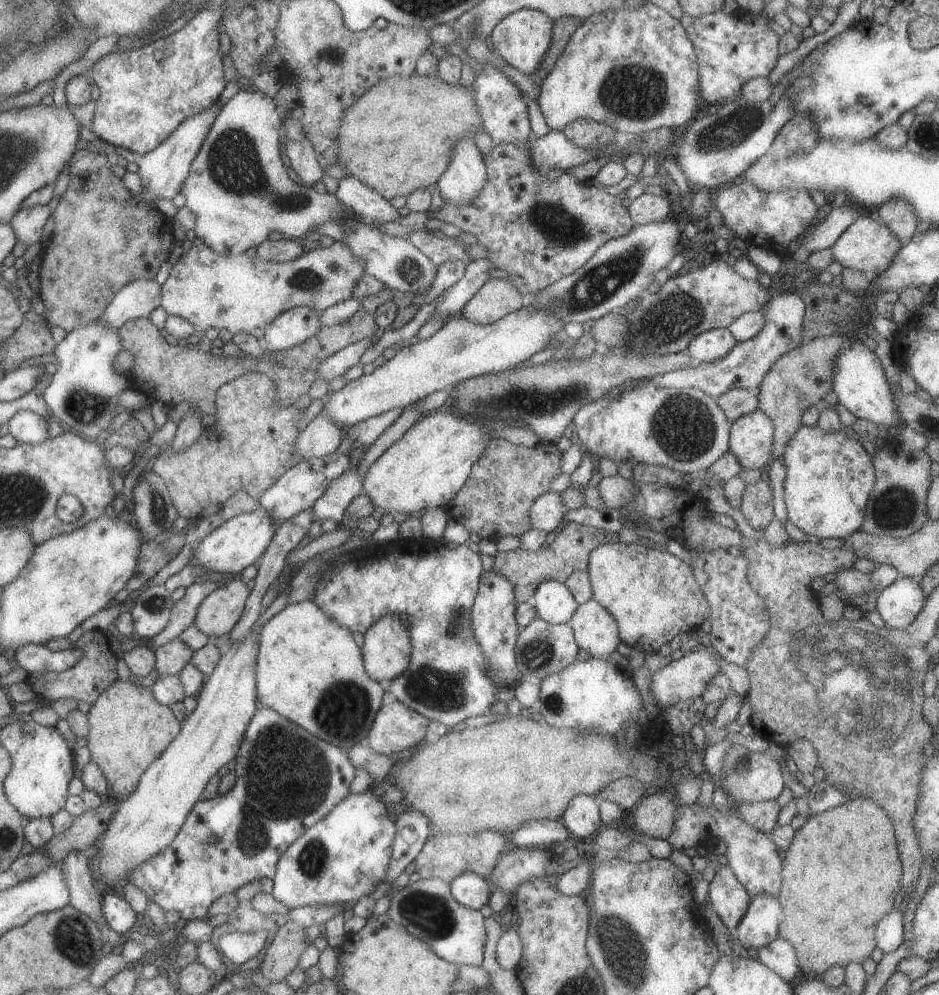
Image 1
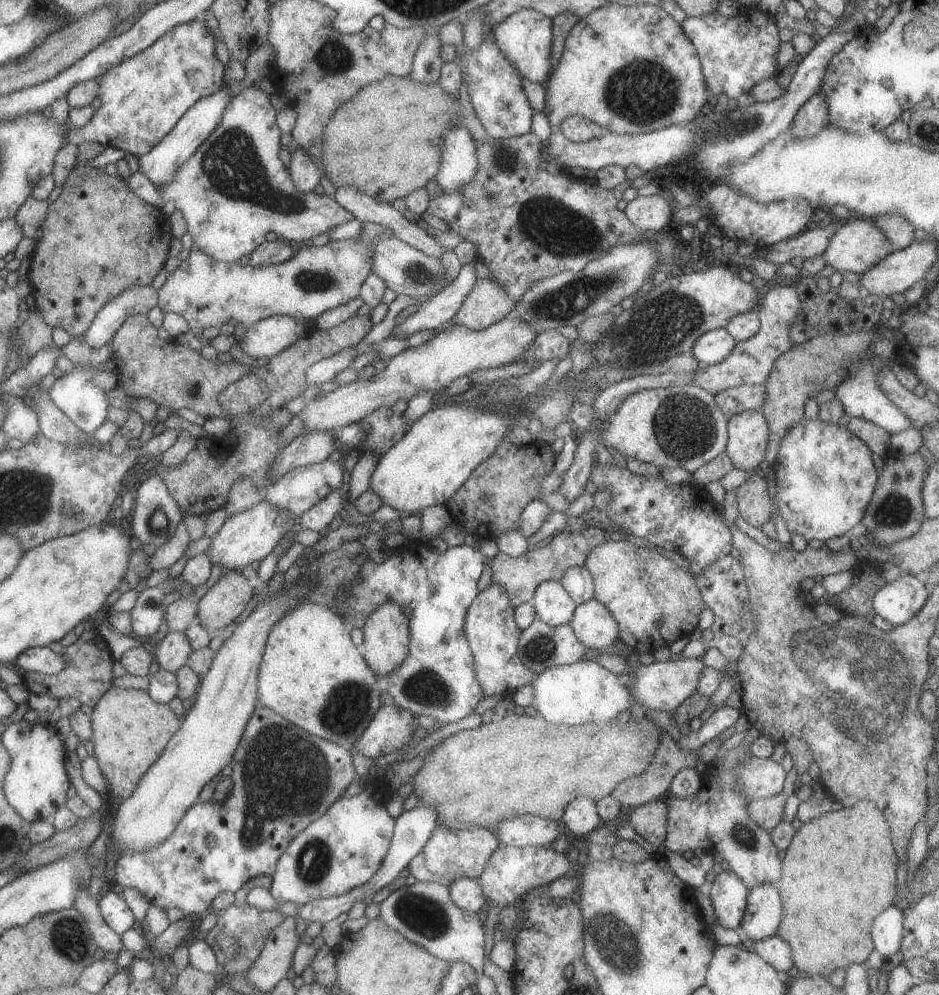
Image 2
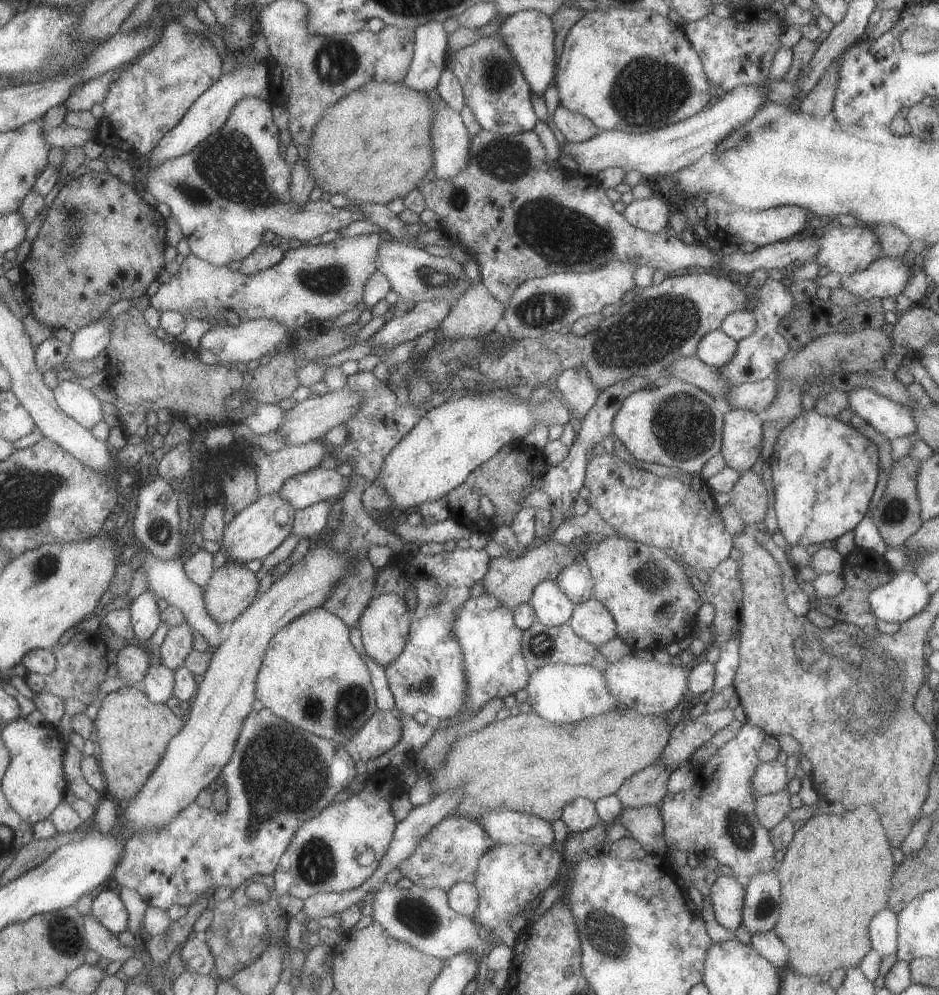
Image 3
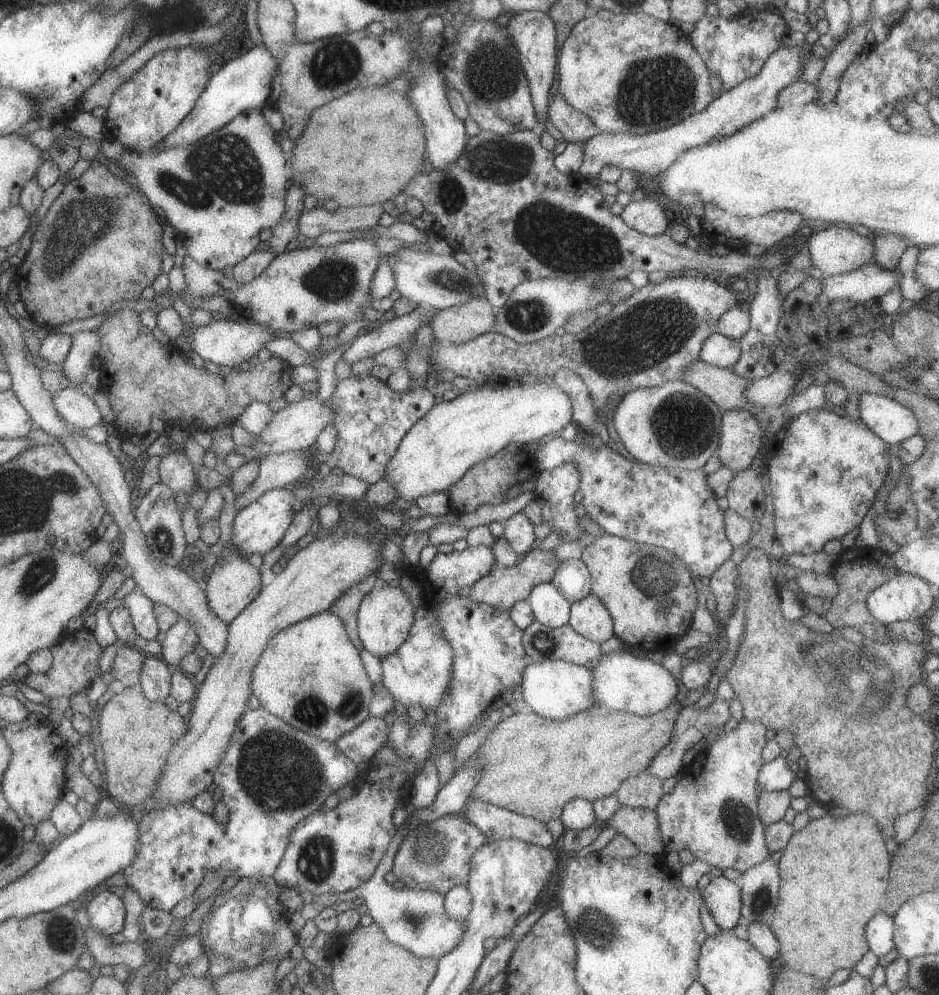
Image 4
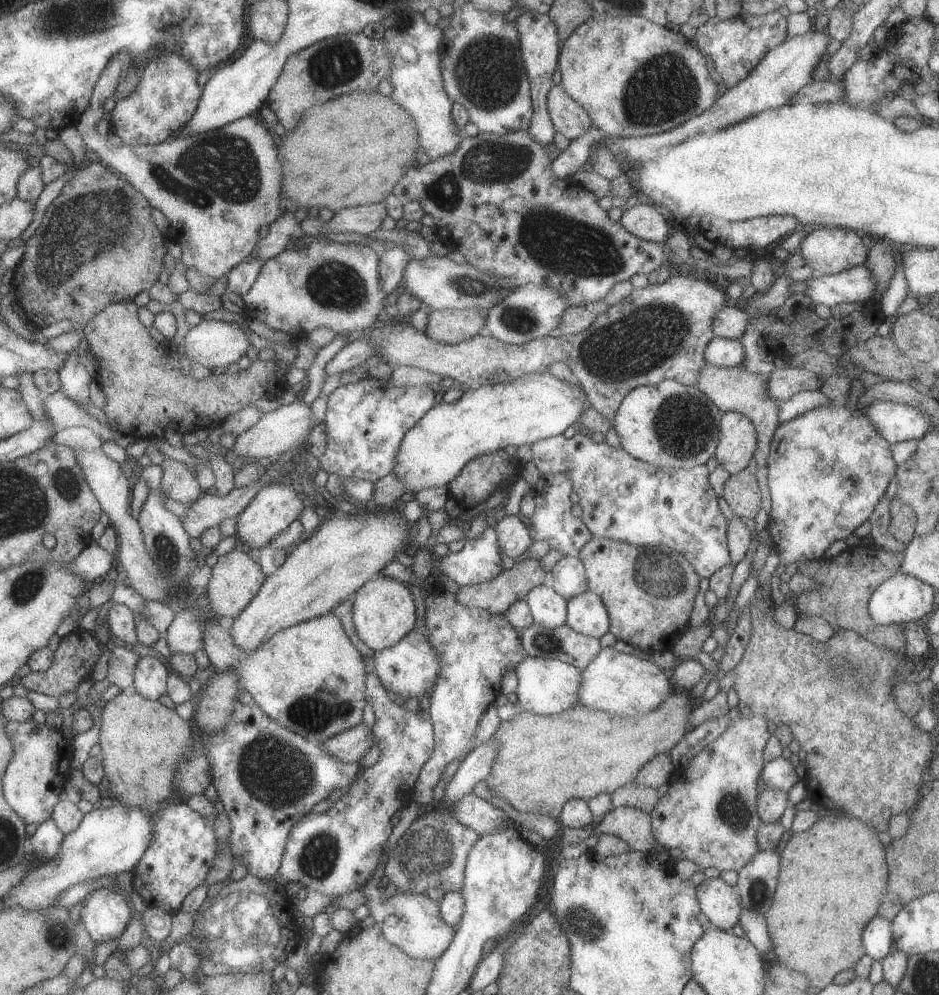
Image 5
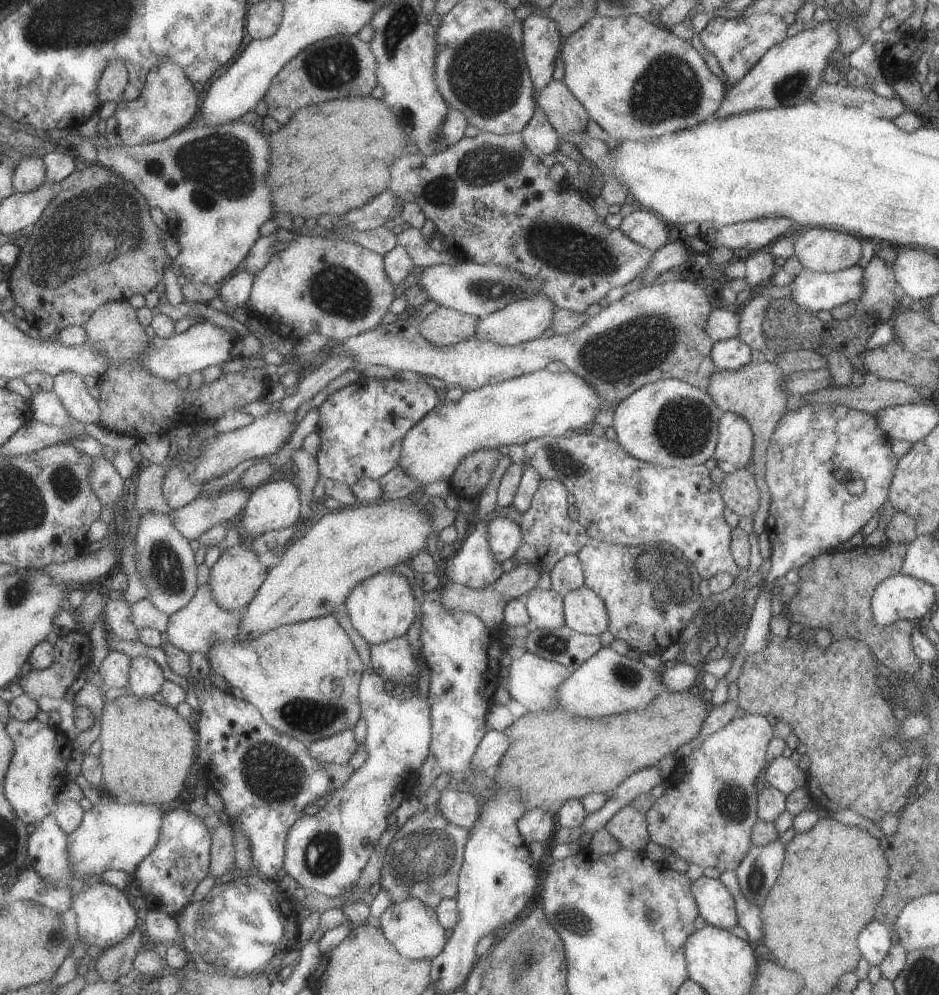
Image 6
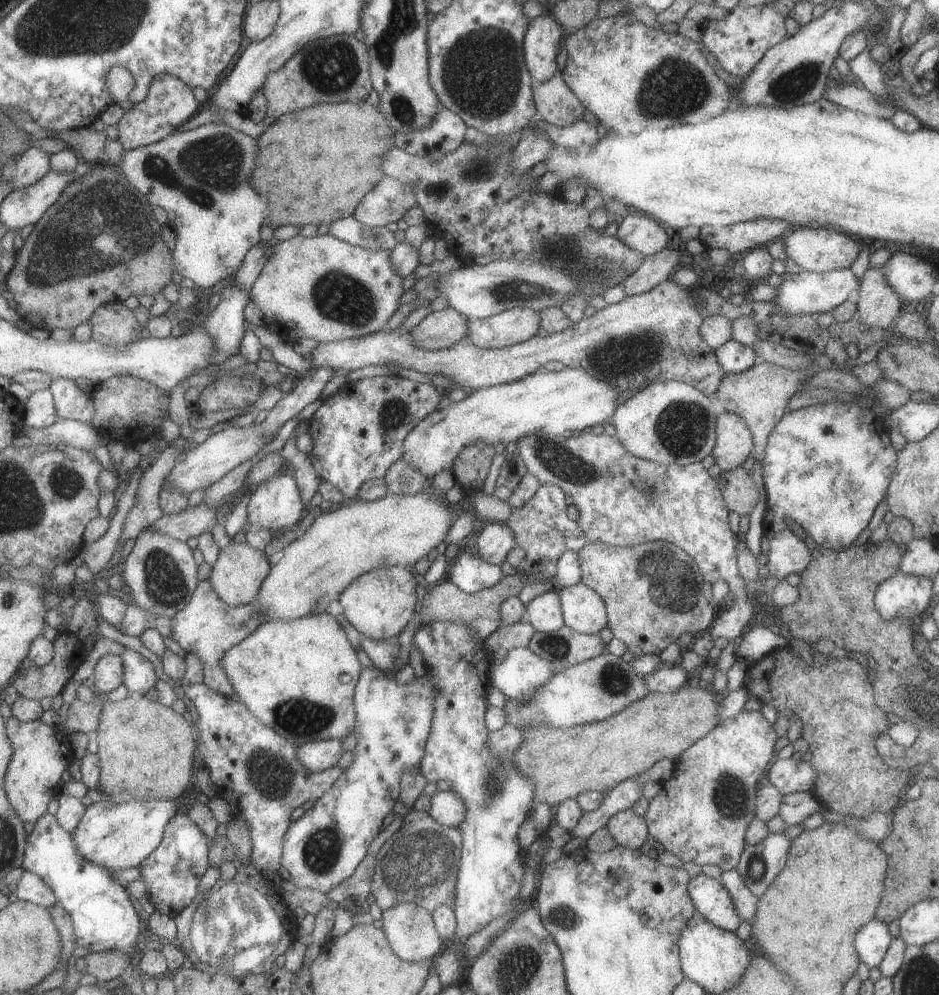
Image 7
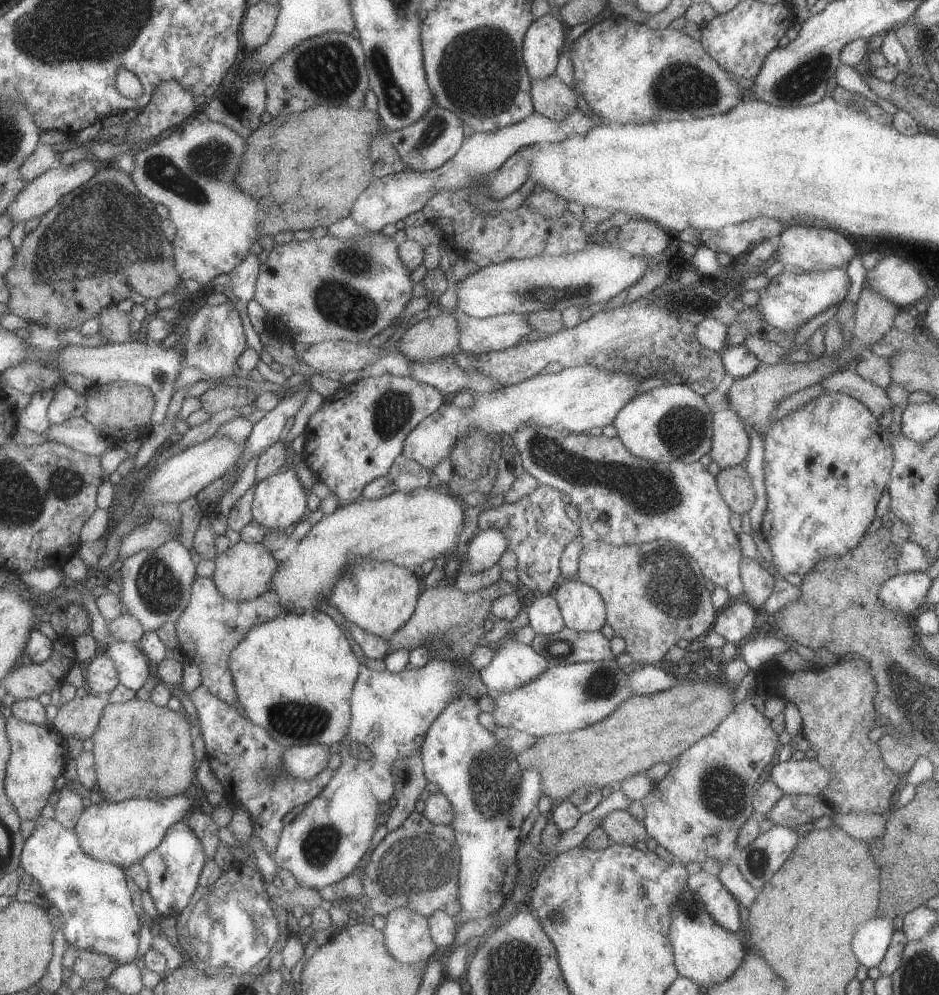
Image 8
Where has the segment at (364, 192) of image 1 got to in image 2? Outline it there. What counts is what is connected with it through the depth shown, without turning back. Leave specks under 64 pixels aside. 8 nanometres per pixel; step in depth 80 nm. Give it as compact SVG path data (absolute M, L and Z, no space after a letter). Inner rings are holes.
M339 186L339 188L336 188L333 198L341 208L348 210L361 224L377 224L383 226L383 228L388 230L391 237L413 246L413 248L423 252L423 254L427 254L427 256L431 256L431 258L439 259L439 256L446 250L445 247L441 246L441 242L437 242L435 233L430 230L417 228L415 223L407 221L402 213L397 212L390 203L372 202L370 196L359 192L355 186Z

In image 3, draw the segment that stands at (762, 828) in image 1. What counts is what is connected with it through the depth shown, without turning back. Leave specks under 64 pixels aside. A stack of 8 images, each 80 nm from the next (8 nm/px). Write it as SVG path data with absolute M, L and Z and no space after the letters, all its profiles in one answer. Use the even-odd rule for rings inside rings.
M787 789L755 797L754 812L757 821L769 831L786 818L789 811L790 793Z

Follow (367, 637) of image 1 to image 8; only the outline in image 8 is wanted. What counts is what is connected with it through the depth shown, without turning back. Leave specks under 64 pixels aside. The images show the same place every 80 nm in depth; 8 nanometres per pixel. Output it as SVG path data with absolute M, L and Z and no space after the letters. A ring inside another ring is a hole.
M353 558L353 562L341 570L335 586L331 586L327 603L344 619L385 640L411 618L419 596L419 582L410 569L391 562Z

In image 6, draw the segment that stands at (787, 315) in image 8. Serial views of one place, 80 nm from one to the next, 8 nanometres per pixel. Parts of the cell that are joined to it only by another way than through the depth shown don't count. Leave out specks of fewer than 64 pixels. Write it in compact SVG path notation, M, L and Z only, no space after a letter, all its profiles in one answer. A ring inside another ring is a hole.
M858 265L834 273L801 270L797 276L794 276L792 283L789 284L790 297L798 304L798 310L805 308L811 316L815 316L819 312L830 311L833 307L851 301L857 303L863 292L863 273L863 269Z

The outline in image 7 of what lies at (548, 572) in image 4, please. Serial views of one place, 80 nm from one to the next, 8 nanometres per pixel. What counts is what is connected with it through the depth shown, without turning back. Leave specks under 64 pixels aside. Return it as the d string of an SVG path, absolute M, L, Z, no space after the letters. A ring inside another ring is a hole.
M519 572L507 576L502 575L493 586L474 593L463 592L449 579L440 584L434 583L428 586L428 591L423 595L419 625L424 625L429 621L465 621L474 632L476 643L481 645L481 642L501 624L501 603L506 598L517 597L525 584L528 584L527 580Z

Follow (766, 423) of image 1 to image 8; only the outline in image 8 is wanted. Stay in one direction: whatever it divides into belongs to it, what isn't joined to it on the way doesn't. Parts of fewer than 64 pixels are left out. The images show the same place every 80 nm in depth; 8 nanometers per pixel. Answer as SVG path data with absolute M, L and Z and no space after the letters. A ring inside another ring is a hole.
M730 409L713 412L709 456L720 469L740 465L747 457L749 438L745 427Z

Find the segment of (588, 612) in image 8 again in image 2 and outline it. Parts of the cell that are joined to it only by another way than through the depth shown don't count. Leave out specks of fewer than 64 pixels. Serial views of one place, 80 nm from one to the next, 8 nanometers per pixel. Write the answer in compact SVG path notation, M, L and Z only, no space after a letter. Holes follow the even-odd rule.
M595 599L577 605L568 624L587 649L605 654L617 644L617 624L607 608Z

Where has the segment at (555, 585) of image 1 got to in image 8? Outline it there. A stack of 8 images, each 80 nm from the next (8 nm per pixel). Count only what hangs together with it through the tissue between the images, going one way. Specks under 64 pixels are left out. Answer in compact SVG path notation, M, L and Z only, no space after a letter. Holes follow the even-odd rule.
M551 594L536 595L527 608L529 627L537 635L551 635L564 628L555 598Z

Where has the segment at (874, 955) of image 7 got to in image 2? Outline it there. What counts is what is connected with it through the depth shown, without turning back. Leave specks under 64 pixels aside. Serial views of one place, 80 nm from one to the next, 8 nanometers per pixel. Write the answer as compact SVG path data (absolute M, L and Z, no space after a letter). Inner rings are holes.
M893 905L879 912L871 924L871 940L874 949L885 958L899 951L902 936L901 911Z

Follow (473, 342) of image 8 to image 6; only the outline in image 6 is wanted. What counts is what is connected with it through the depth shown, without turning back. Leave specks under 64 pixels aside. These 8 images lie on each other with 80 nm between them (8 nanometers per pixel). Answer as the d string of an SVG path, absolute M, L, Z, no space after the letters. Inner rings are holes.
M537 293L531 298L523 297L514 300L503 308L476 320L475 337L493 341L498 345L518 345L542 336L544 330L550 328L554 304L547 295Z

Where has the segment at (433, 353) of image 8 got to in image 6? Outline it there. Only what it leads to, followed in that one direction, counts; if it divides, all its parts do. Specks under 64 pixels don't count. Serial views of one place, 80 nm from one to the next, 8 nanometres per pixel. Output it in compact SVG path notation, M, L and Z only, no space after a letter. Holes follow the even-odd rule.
M438 306L431 314L428 314L423 320L415 324L419 334L421 334L427 342L437 346L447 346L457 344L462 340L475 336L476 320L477 319L470 314Z

